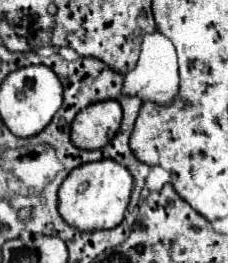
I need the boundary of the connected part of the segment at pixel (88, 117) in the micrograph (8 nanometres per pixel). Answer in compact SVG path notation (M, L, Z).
M100 101L82 109L72 121L72 143L78 149L100 149L112 141L122 121L118 101Z

